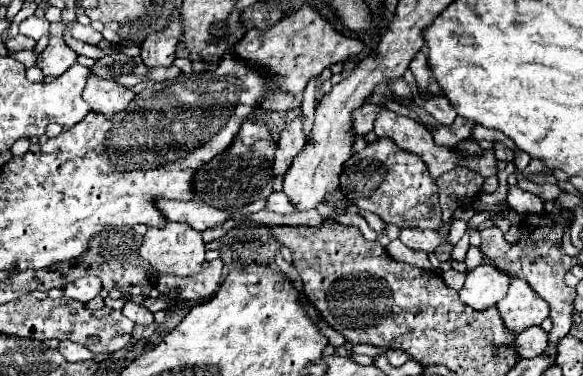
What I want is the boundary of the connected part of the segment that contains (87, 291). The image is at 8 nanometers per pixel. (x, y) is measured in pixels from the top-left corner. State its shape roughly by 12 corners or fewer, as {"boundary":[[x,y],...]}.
{"boundary":[[81,277],[63,287],[63,295],[81,303],[101,291],[99,277]]}

